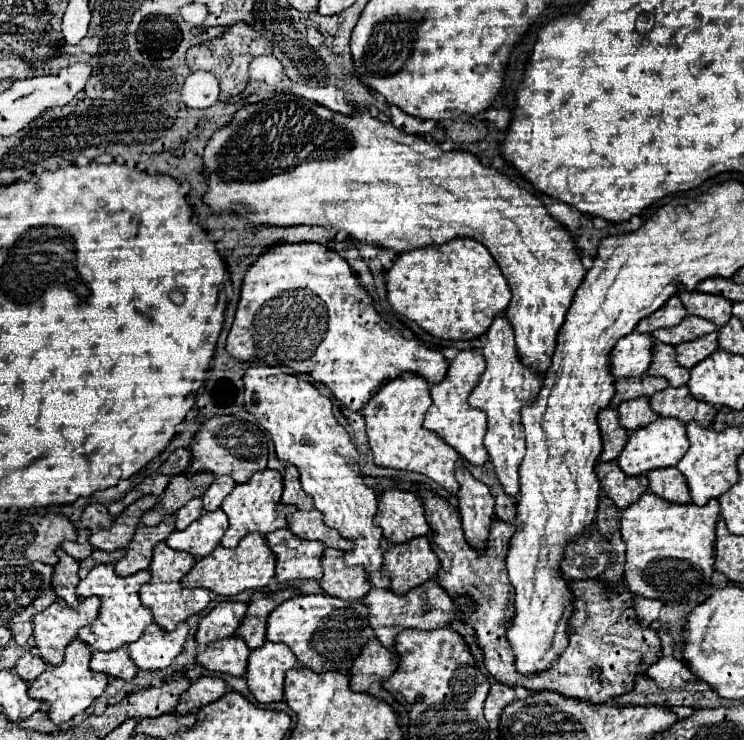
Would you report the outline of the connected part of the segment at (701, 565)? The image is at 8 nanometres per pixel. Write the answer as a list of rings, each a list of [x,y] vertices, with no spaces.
[[[645,491],[635,503],[631,503],[621,513],[621,539],[627,547],[625,551],[625,585],[633,595],[641,595],[647,599],[659,599],[663,603],[677,603],[691,593],[701,593],[709,587],[711,575],[713,575],[713,563],[715,563],[715,523],[719,517],[719,503],[717,499],[711,499],[707,505],[697,507],[693,503],[689,505],[677,505],[669,503],[661,497],[657,497],[651,491]]]

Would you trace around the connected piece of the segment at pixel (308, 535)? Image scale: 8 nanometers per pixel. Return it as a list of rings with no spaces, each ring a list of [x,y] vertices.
[[[297,509],[291,515],[287,515],[287,523],[289,523],[289,529],[301,539],[323,541],[327,547],[335,547],[341,551],[349,551],[355,545],[355,541],[341,537],[337,529],[327,527],[323,521],[323,515],[317,509],[311,509],[311,511]]]

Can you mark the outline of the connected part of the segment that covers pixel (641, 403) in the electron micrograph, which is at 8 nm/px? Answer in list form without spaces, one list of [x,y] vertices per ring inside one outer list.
[[[645,397],[623,401],[617,407],[617,411],[619,411],[619,423],[625,425],[625,429],[629,429],[629,431],[649,425],[651,421],[655,421],[659,417],[655,411],[651,411],[649,399],[645,399]]]

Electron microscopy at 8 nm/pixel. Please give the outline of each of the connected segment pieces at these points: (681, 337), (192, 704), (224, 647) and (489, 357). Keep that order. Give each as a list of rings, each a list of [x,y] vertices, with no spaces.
[[[687,315],[679,325],[669,327],[669,329],[657,329],[651,335],[661,341],[661,343],[669,343],[669,345],[679,345],[683,341],[693,341],[695,337],[703,337],[707,333],[717,331],[719,327],[703,317],[697,315]]]
[[[199,677],[183,695],[175,709],[177,715],[197,713],[203,705],[209,705],[227,693],[227,683],[221,677]]]
[[[227,637],[221,641],[213,641],[197,655],[197,663],[207,667],[209,671],[229,673],[235,677],[243,677],[247,671],[247,657],[251,649],[241,637]]]
[[[497,315],[493,319],[493,325],[485,333],[485,337],[487,337],[487,345],[483,347],[483,355],[487,367],[479,377],[477,385],[473,387],[469,403],[487,413],[485,447],[489,451],[489,459],[495,467],[495,473],[505,493],[515,497],[519,493],[519,463],[523,461],[525,455],[525,431],[521,425],[521,405],[525,405],[525,401],[529,401],[529,397],[533,397],[533,393],[541,389],[541,373],[537,373],[531,365],[525,365],[521,361],[515,349],[513,327],[503,315]]]

